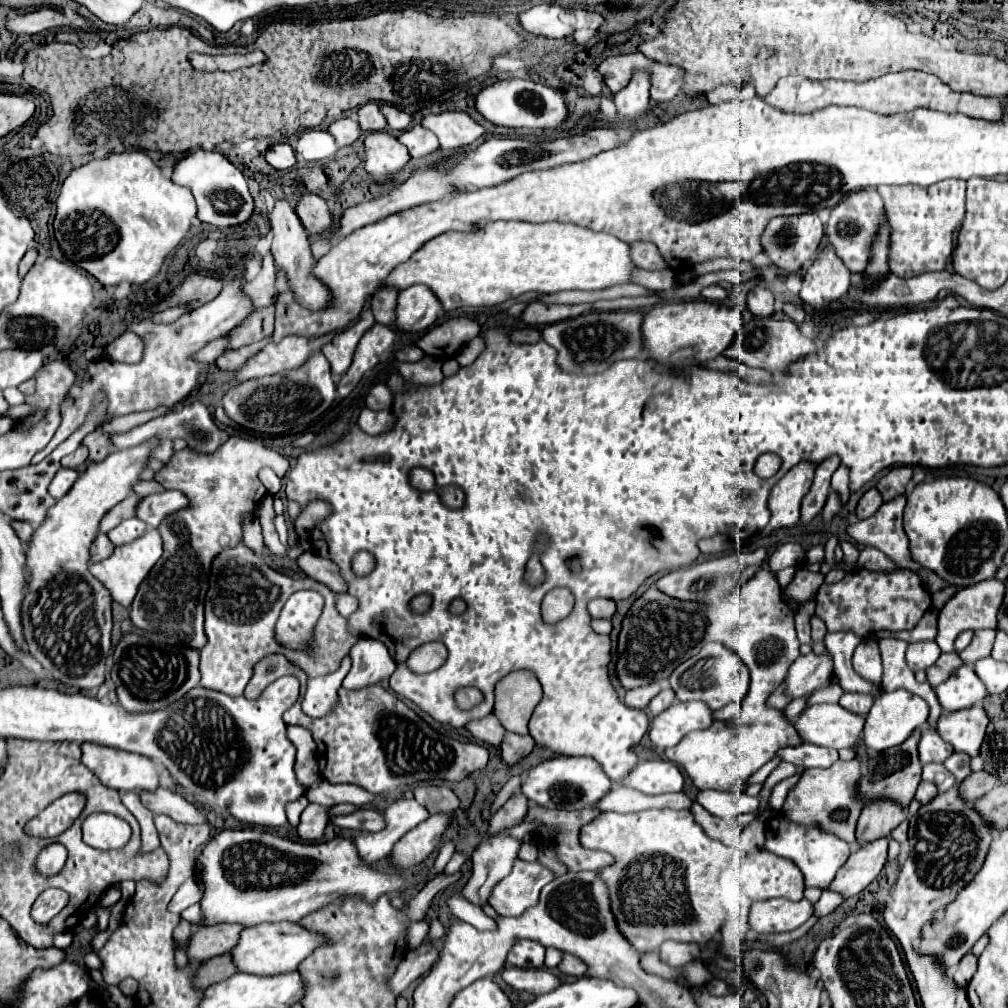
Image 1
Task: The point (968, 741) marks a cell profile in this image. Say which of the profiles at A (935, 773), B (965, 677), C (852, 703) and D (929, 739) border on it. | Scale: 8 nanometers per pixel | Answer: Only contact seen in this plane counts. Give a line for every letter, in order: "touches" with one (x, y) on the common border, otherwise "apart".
A: apart
B: touches (961, 709)
C: apart
D: touches (944, 739)

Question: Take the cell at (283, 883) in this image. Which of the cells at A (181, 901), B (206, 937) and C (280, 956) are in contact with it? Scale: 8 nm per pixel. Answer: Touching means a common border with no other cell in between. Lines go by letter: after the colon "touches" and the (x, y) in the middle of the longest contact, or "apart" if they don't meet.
A: touches (204, 887)
B: touches (224, 922)
C: touches (271, 922)

